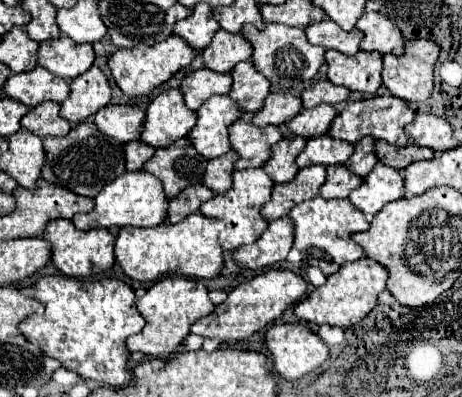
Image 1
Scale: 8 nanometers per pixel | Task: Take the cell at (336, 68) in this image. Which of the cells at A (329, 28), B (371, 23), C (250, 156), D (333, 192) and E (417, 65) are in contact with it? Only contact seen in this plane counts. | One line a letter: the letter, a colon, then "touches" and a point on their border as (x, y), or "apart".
A: touches (343, 52)
B: touches (372, 51)
C: apart
D: apart
E: touches (381, 70)

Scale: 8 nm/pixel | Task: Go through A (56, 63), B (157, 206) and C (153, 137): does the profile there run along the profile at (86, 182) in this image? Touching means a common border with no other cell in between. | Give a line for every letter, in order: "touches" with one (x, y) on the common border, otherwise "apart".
A: apart
B: touches (108, 182)
C: apart

